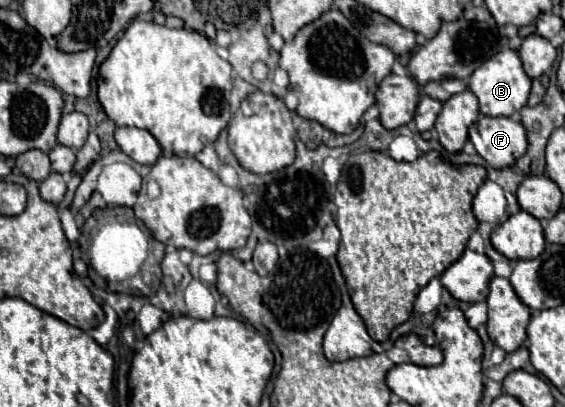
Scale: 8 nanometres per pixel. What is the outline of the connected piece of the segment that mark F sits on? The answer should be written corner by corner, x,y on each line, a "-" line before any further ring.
480,117
470,125
468,137
480,157
490,167
502,169
512,165
526,151
526,133
522,123
510,117

